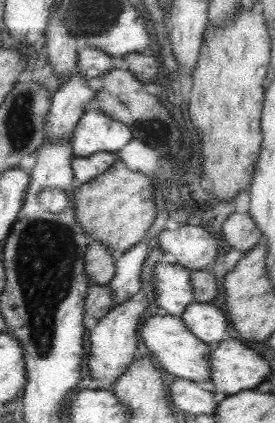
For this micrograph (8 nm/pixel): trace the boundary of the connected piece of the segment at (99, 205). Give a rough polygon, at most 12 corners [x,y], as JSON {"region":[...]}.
{"region":[[117,160],[70,192],[74,221],[113,261],[156,214],[150,177]]}

